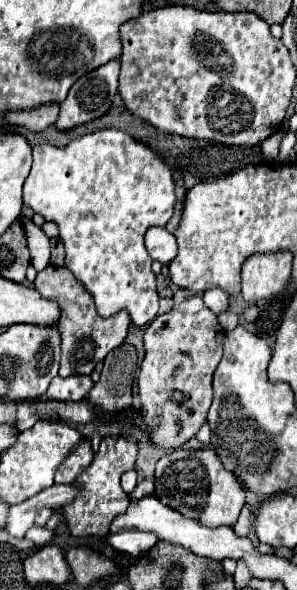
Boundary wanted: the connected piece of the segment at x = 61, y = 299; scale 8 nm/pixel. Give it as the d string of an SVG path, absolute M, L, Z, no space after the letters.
M47 265L43 271L37 273L35 289L45 299L53 299L61 307L61 369L59 375L89 375L99 361L105 359L109 351L119 347L129 329L129 315L125 311L117 311L117 315L111 315L109 319L101 319L93 307L93 299L89 299L89 293L77 279L73 279L73 273L65 267Z

